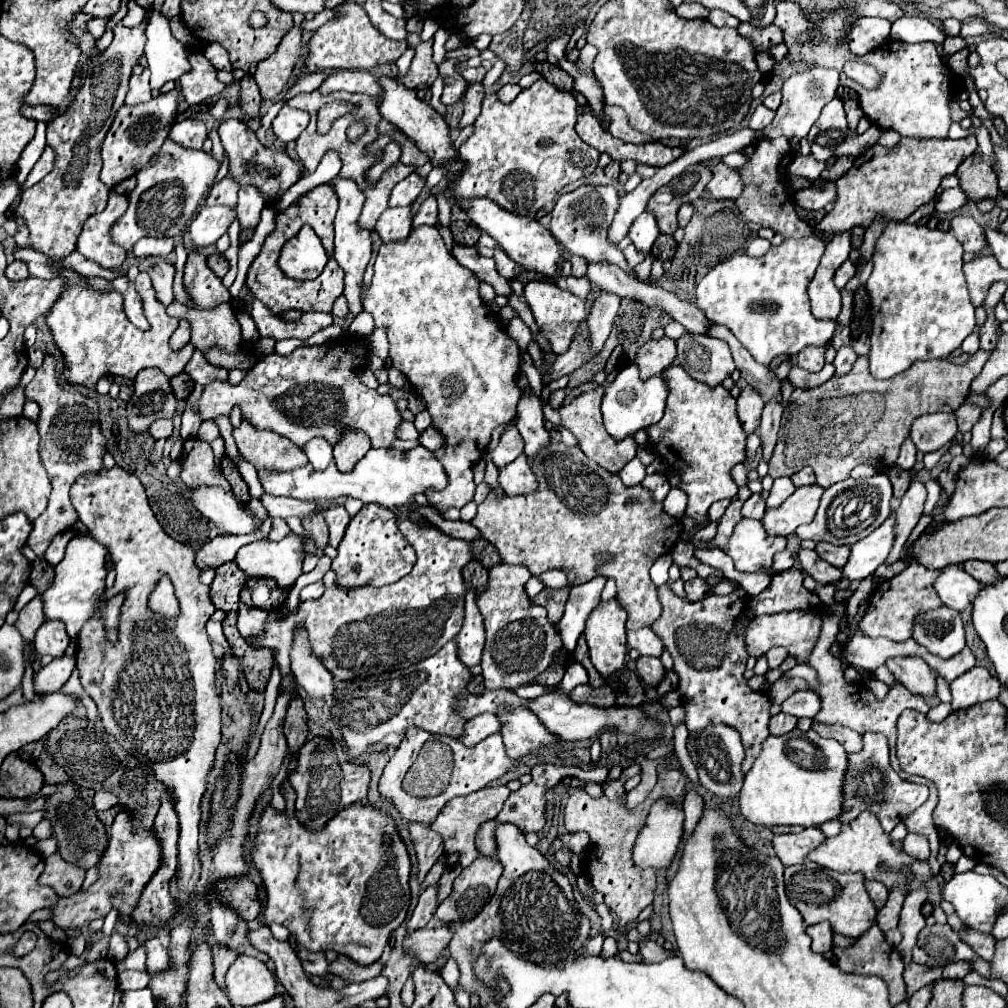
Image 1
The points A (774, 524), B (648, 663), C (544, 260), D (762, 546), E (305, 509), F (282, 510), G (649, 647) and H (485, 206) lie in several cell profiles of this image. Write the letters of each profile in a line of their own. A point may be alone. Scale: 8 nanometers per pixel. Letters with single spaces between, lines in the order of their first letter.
A
B
C H
D
E F
G

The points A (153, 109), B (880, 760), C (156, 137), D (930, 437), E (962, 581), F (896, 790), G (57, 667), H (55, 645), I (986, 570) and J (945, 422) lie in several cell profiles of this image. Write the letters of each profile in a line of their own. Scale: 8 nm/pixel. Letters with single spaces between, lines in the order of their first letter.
A C
B F
D J
E
G
H
I

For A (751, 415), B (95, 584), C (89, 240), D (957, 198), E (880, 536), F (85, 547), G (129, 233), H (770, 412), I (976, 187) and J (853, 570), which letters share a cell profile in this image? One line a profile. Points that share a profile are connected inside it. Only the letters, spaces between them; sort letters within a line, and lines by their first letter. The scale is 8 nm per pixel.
A
B F
C
D
E J
G
H
I

